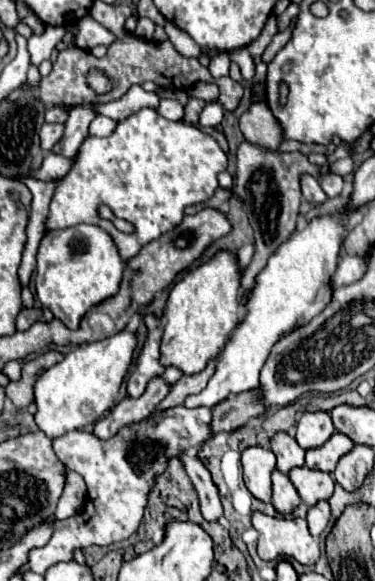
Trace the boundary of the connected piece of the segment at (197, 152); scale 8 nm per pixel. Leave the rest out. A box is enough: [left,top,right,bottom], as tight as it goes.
[46,109,226,261]

